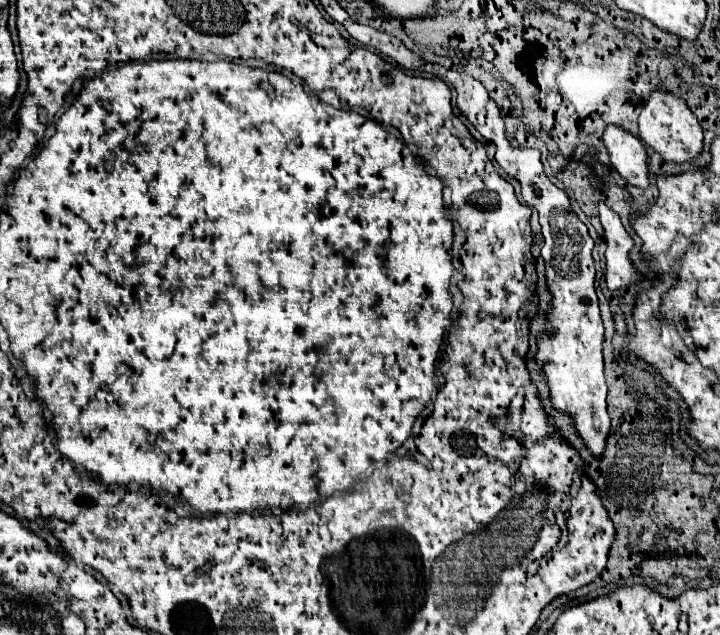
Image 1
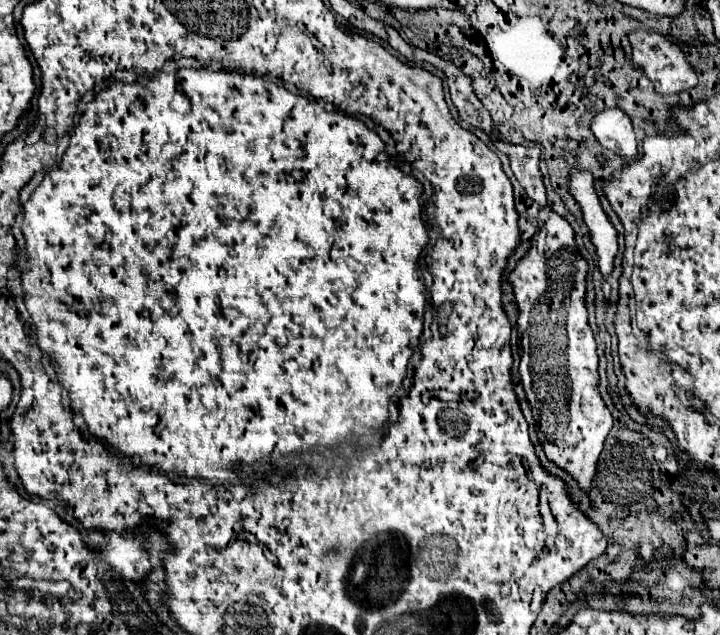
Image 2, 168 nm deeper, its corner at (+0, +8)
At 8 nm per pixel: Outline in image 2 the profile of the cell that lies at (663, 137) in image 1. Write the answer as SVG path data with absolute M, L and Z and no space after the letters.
M631 30L631 32L627 32L627 38L633 48L633 54L631 54L633 68L643 70L659 94L663 94L663 96L679 94L681 90L689 90L697 84L695 70L687 62L683 50L677 44L673 44L671 40L667 40L665 36L655 34L655 32L647 32L647 30Z

